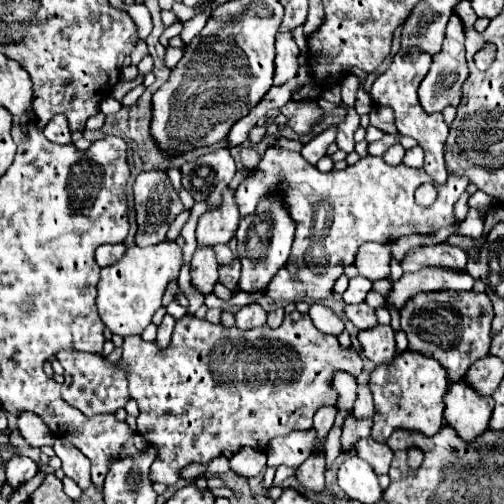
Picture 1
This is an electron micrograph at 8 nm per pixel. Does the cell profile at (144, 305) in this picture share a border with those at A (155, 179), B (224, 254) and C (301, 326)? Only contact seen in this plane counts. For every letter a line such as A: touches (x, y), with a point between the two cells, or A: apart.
A: touches (149, 245)
B: apart
C: touches (132, 335)

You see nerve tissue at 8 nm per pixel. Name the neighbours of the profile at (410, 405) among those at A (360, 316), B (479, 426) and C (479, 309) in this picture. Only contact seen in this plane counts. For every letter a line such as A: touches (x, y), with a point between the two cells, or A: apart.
A: apart
B: touches (444, 403)
C: touches (434, 359)

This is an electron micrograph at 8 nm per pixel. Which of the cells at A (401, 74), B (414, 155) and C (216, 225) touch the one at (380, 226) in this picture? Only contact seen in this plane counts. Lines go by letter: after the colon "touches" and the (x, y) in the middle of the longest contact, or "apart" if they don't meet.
A: touches (433, 179)
B: touches (411, 166)
C: touches (235, 205)

